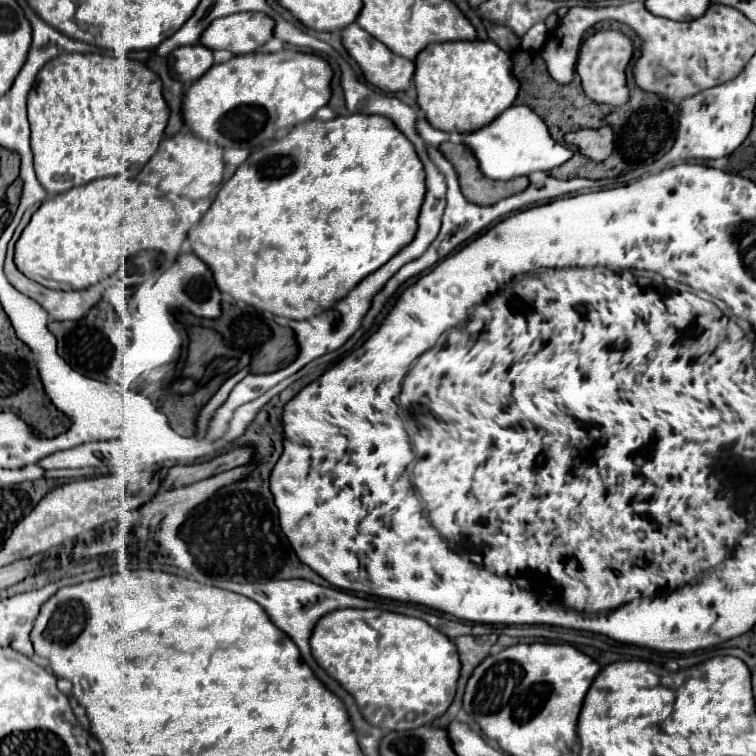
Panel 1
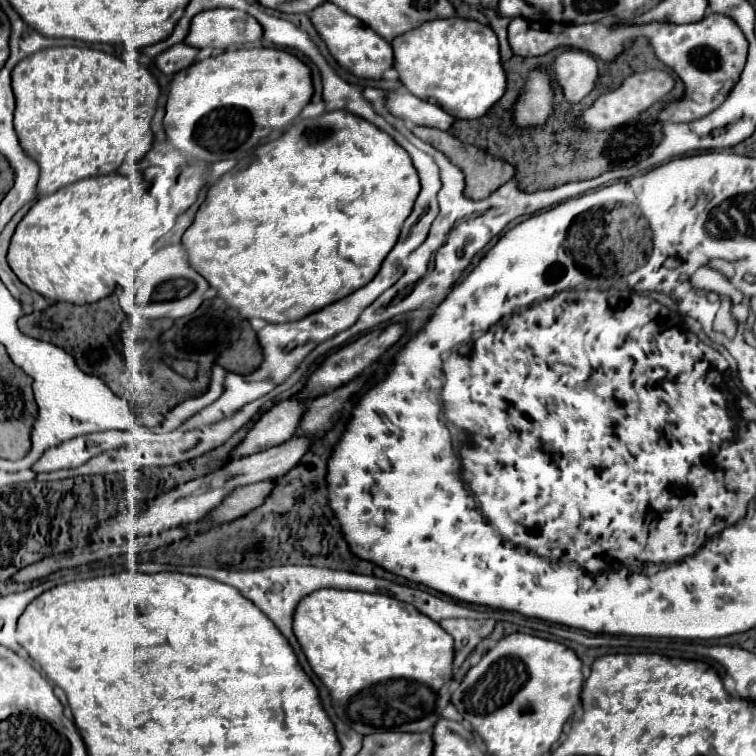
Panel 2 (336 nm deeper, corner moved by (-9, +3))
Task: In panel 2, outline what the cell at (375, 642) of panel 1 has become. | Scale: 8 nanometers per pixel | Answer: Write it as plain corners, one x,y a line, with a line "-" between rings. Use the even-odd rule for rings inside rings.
321,589
299,603
293,617
293,633
311,669
329,689
337,717
361,735
373,731
431,731
441,711
449,705
453,637
409,603
379,593

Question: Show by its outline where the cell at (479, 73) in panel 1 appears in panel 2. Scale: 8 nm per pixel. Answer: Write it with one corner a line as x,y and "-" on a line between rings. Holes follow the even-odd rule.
461,17
433,19
393,39
391,47
393,47
393,67
397,69
399,81
407,87
407,91
423,101
439,105
455,119
477,119
485,115
489,107
497,103
505,93
507,79
499,59
499,43
497,43
497,35
489,25

